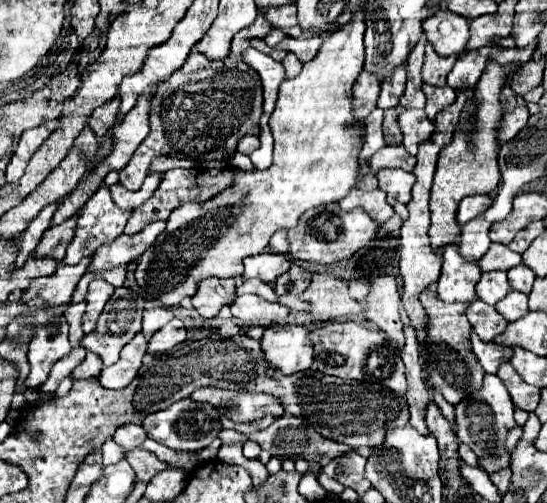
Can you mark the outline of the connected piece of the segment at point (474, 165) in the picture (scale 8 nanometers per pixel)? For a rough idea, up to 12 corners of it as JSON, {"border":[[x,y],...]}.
{"border":[[489,63],[431,187],[433,251],[459,243],[463,197],[499,187],[501,87]]}

